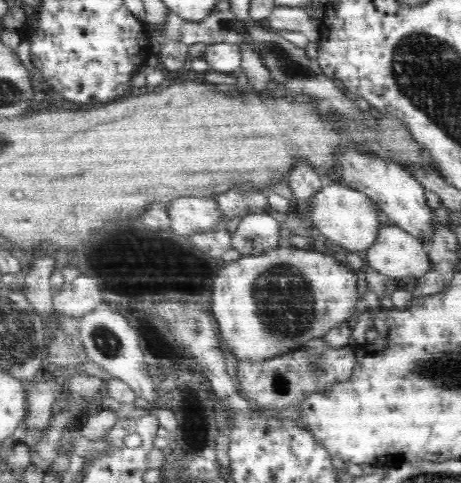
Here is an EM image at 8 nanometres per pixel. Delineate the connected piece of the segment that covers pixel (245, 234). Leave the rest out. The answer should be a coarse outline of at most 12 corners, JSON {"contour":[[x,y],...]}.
{"contour":[[252,210],[231,236],[242,255],[279,247],[279,223]]}

